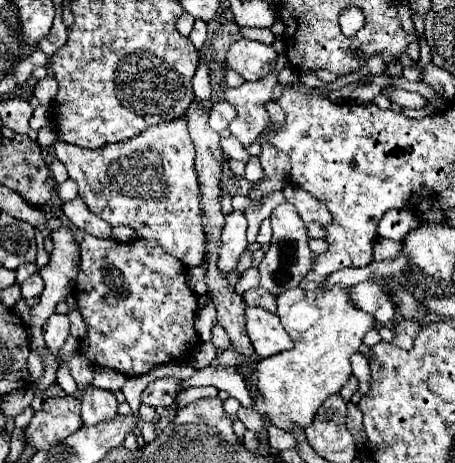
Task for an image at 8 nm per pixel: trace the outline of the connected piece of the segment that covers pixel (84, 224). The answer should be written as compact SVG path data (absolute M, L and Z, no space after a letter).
M76 196L70 202L62 204L62 212L68 216L68 220L72 220L72 224L76 224L80 230L92 234L92 236L104 236L110 238L110 226L100 220L94 212L88 210L88 206L84 204L84 200L80 196Z

